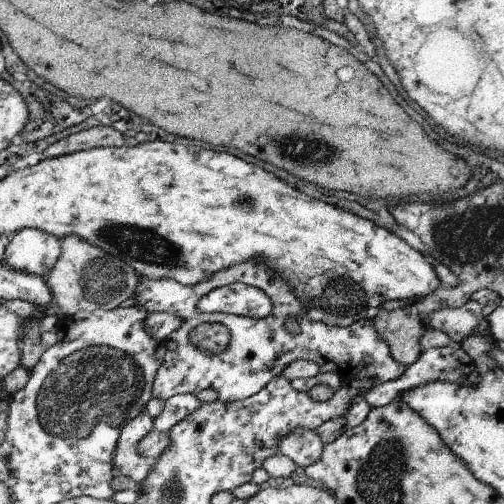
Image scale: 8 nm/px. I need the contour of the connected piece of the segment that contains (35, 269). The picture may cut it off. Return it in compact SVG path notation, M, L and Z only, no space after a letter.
M21 230L13 236L9 236L9 244L5 246L5 254L3 254L7 268L13 268L23 274L39 276L39 278L45 278L45 274L49 274L53 270L53 266L57 264L59 258L61 258L59 238L55 238L47 232L41 232L41 230Z

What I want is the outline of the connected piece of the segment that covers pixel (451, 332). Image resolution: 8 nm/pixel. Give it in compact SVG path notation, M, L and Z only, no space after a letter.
M469 300L455 310L441 308L439 312L433 312L431 316L427 316L423 328L441 330L451 338L453 344L459 344L485 322L485 314L487 314L487 308L483 304Z

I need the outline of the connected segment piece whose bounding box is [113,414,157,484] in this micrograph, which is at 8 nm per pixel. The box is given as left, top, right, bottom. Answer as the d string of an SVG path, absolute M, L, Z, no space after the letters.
M137 416L131 422L127 422L121 430L115 458L113 458L113 472L119 476L127 476L133 482L143 482L149 470L155 466L157 460L145 458L137 452L139 442L153 430L153 418L151 416Z

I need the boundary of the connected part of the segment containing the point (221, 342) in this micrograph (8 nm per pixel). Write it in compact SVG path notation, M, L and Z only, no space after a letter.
M201 322L189 332L187 338L205 356L217 356L231 350L231 334L219 322Z

